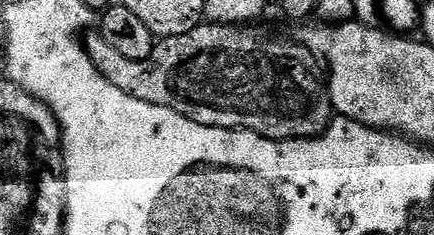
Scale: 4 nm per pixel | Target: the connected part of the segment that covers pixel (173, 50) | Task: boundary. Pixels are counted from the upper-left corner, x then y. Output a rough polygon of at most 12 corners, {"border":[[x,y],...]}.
{"border":[[203,25],[128,61],[84,48],[116,89],[200,125],[312,139],[332,122],[295,40]]}

